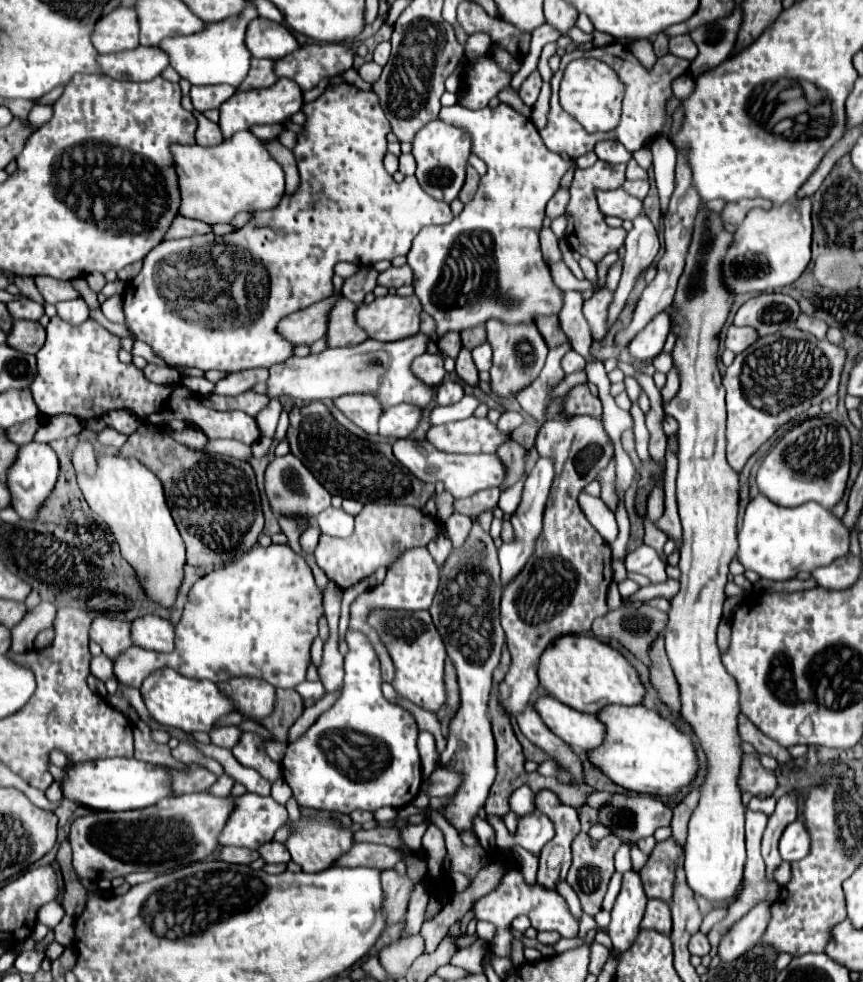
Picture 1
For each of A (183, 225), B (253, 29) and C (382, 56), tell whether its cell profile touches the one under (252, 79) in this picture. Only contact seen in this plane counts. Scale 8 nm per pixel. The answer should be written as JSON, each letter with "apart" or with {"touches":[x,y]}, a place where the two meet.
{"A":"apart","B":{"touches":[264,57]},"C":"apart"}

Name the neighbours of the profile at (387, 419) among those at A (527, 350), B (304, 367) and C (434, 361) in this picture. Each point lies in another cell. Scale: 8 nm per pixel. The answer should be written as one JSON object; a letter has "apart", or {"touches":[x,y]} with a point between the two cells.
{"A":"apart","B":{"touches":[405,402]},"C":"apart"}

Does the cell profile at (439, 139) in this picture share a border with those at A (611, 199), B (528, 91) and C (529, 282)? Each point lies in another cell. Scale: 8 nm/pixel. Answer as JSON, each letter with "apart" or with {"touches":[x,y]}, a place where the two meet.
{"A":"apart","B":"apart","C":{"touches":[458,129]}}

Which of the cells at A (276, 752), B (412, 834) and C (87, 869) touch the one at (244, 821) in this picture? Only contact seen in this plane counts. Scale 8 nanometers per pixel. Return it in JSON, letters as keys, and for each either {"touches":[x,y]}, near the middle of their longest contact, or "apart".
{"A":"apart","B":"apart","C":{"touches":[225,823]}}

